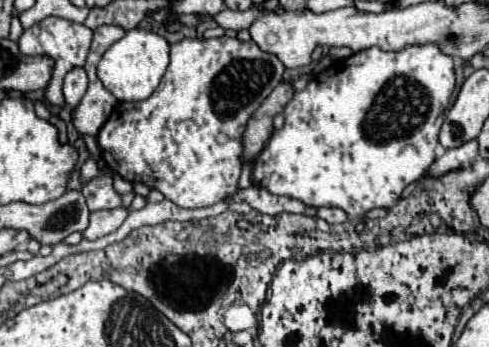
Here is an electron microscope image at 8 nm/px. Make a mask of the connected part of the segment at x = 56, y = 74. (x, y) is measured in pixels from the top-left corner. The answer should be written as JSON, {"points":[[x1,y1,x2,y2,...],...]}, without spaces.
{"points":[[46,18,38,24,34,24,32,28,24,30,24,34,18,40,18,48,22,54,26,56,50,56,54,60,54,70,52,70,52,78,46,86,46,100,50,102,50,106,58,106,64,108,64,96,62,96,62,80,66,76,66,72,74,66,84,66,88,50,90,50,90,42,92,42,92,30,86,28,84,24,76,24,64,18]]}

